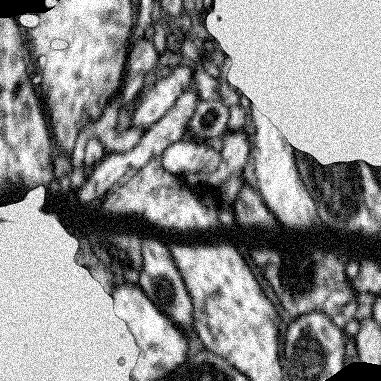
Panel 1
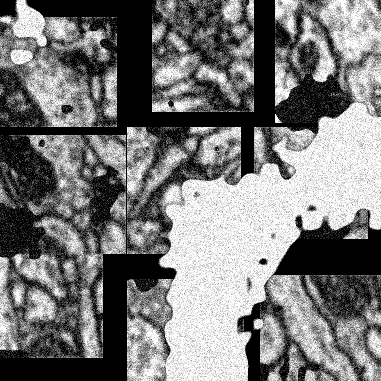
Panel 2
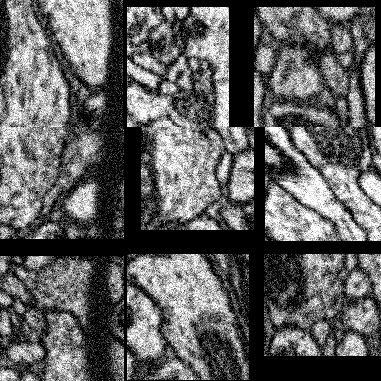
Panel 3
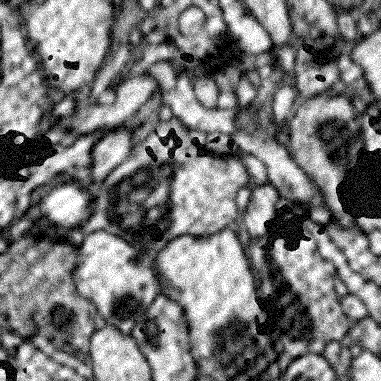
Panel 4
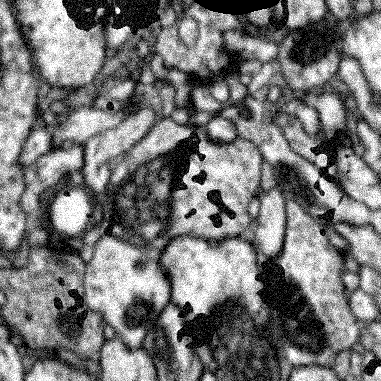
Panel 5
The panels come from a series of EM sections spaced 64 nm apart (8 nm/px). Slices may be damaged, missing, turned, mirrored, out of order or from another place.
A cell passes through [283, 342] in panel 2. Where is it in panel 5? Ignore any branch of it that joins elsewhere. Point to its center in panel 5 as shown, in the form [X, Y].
[272, 222]

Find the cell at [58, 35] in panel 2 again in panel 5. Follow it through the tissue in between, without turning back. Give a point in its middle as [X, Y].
[221, 131]

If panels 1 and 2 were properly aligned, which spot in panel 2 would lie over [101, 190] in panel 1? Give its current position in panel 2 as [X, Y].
[230, 152]

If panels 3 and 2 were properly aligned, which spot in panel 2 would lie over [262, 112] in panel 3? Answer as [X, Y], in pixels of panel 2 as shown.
[18, 343]

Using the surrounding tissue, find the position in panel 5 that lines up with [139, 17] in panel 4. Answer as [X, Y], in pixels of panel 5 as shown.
[146, 34]

